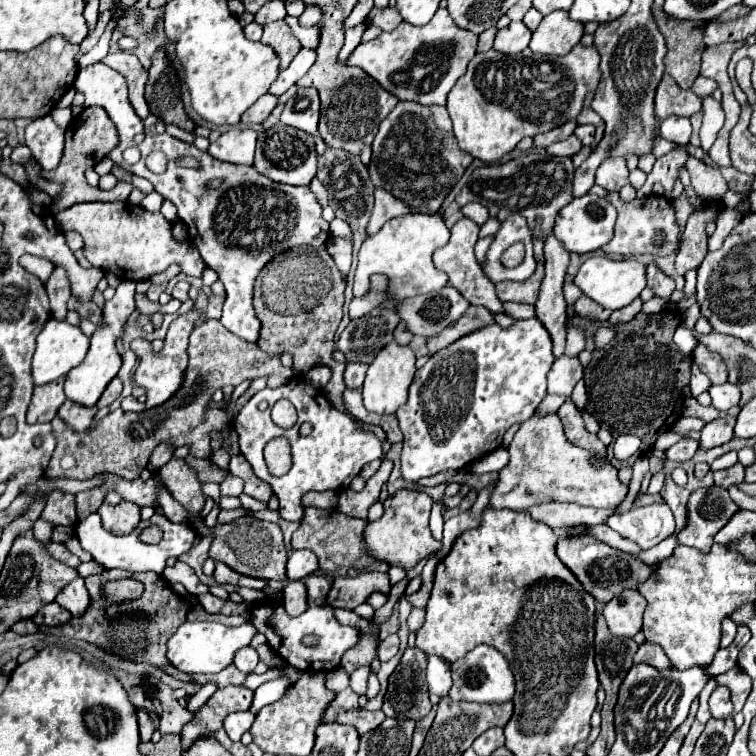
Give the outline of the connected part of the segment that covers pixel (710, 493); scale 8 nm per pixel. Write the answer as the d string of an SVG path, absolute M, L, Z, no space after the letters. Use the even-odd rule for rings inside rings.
M726 488L696 490L688 502L688 526L678 532L678 544L710 552L714 536L738 512Z

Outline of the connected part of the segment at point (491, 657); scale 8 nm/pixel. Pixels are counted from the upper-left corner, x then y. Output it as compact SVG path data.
M486 644L476 646L470 650L462 660L456 660L452 664L452 688L450 688L450 698L454 702L480 702L480 704L502 704L514 698L514 676L510 672L508 662L504 656Z

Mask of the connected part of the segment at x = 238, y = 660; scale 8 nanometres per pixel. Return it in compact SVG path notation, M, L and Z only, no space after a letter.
M246 646L244 650L236 652L234 664L236 664L236 668L238 668L240 672L250 674L250 672L254 672L254 668L256 668L256 664L258 664L258 652L256 652L254 648Z

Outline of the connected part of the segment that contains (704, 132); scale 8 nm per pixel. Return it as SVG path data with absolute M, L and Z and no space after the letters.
M706 96L702 102L704 102L704 122L700 128L700 140L702 140L702 148L710 150L724 124L724 110L720 102L716 102L712 96Z

